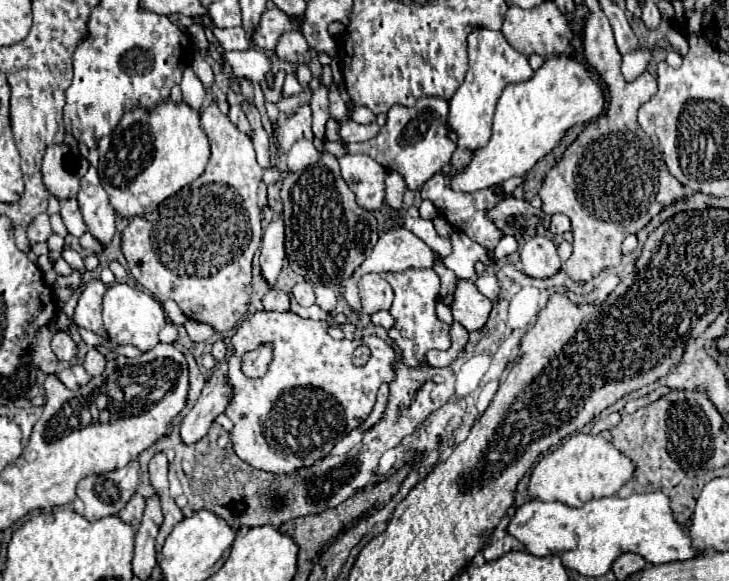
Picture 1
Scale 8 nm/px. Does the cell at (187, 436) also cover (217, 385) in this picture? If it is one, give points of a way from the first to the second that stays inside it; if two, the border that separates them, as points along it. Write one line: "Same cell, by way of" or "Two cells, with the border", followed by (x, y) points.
Same cell, by way of (193, 415), (203, 406)

